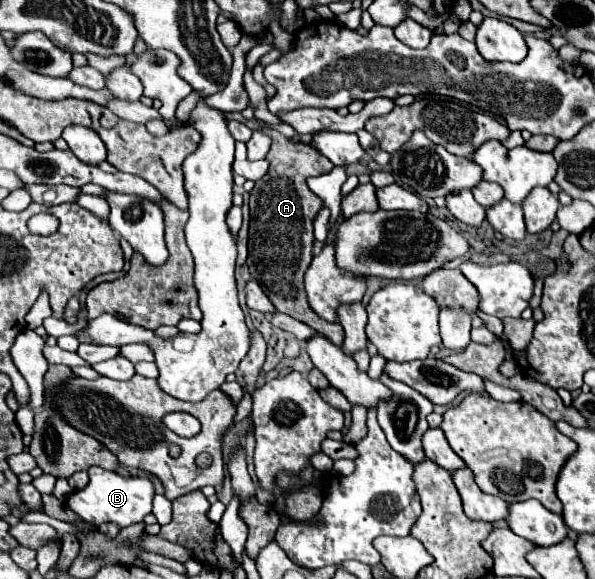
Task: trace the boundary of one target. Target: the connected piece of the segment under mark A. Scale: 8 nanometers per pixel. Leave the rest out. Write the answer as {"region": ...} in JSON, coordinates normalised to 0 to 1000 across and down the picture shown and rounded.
{"region":[[[440,225],[457,238],[457,256],[447,269],[454,294],[437,307],[420,332],[420,415],[417,415],[417,463],[424,480],[440,494],[444,508],[457,518],[467,539],[477,539],[521,566],[545,577],[558,594],[575,598],[578,570],[568,556],[548,556],[521,535],[514,501],[511,501],[511,470],[524,453],[524,421],[528,397],[524,383],[541,363],[545,349],[518,325],[514,311],[521,304],[548,301],[561,283],[534,266],[524,252],[484,242],[464,225]]]}

